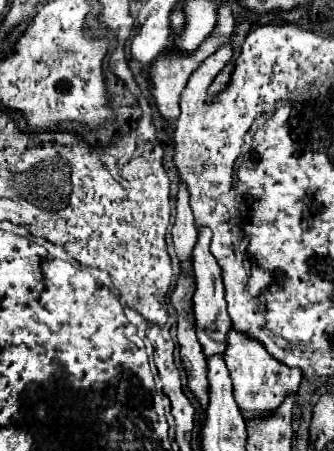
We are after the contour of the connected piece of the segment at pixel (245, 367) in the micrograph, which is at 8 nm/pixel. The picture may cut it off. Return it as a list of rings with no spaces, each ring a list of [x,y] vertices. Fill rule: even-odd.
[[[236,330],[228,332],[228,352],[224,354],[224,362],[230,370],[234,400],[244,420],[256,420],[272,414],[286,396],[296,394],[302,380],[302,372],[296,372],[296,368],[288,368],[278,360],[272,360],[268,352],[264,352],[264,346],[260,342],[242,336]]]

